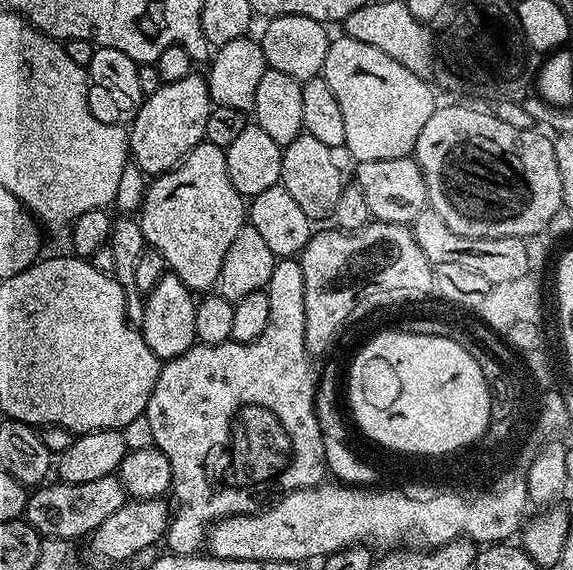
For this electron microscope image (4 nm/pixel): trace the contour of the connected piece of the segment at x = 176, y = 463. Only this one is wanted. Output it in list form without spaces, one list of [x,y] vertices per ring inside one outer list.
[[[296,257],[283,258],[278,261],[276,270],[273,270],[271,272],[271,280],[269,281],[267,287],[267,293],[269,299],[271,300],[271,317],[267,319],[267,328],[263,328],[263,336],[259,336],[258,338],[256,338],[255,340],[251,340],[250,342],[235,342],[230,340],[228,342],[224,342],[223,344],[215,344],[214,346],[194,344],[191,349],[189,349],[187,352],[183,352],[182,354],[180,354],[178,358],[168,359],[168,361],[166,361],[164,365],[162,365],[161,371],[159,372],[159,376],[155,380],[155,388],[151,392],[151,396],[149,397],[149,403],[147,404],[147,408],[145,409],[143,416],[151,424],[151,436],[153,437],[154,446],[158,446],[158,448],[160,448],[160,450],[163,452],[163,456],[167,456],[167,461],[171,464],[171,476],[173,477],[173,484],[171,487],[171,498],[172,501],[175,503],[175,513],[172,515],[172,517],[170,517],[169,530],[165,533],[163,542],[164,545],[169,545],[166,547],[168,547],[168,549],[172,551],[172,553],[198,553],[198,551],[200,551],[202,547],[206,545],[209,527],[212,526],[214,522],[218,522],[220,518],[230,518],[233,514],[247,514],[256,511],[259,506],[259,503],[257,503],[257,497],[259,497],[260,494],[274,493],[273,495],[276,495],[278,492],[305,490],[309,486],[320,486],[326,481],[327,469],[324,458],[324,442],[321,439],[320,424],[317,422],[316,408],[314,406],[314,402],[316,400],[318,379],[315,377],[315,370],[313,374],[314,359],[311,357],[309,349],[307,348],[307,344],[305,343],[305,329],[307,328],[307,320],[305,319],[305,285],[303,284],[303,268],[301,267],[300,261],[298,261]]]

